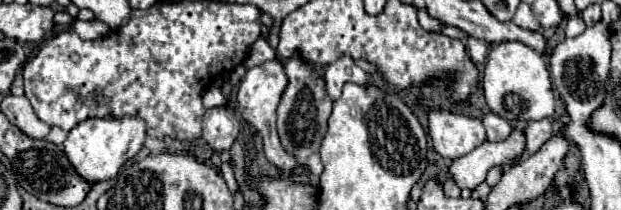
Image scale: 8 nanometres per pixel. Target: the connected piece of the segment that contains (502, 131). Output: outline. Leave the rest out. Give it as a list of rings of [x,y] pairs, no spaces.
[[[496,113],[484,115],[482,121],[484,121],[484,127],[486,127],[488,141],[502,141],[502,139],[506,139],[506,137],[510,135],[510,131],[512,131],[512,125],[510,125],[506,119],[498,117]]]

